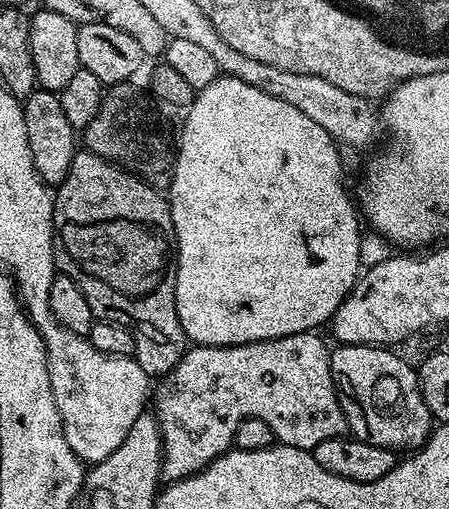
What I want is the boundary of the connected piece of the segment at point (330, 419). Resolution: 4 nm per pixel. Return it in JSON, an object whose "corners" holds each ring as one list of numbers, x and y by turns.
{"corners":[[319,332,299,333,298,335,286,335,279,337,273,341,255,341,254,343,246,343,245,345,197,345,193,344,191,348,185,352,182,358,174,368,159,382,160,390,155,390,154,405,156,401,156,409,154,408,154,416,158,427,160,428,160,438,162,439,162,447,164,448,164,461,160,465,160,471,165,482,171,483,181,481,184,477,192,477,196,473,201,473,207,465,214,459,218,459,222,454,233,448,233,437,238,425,248,417,257,417,258,420,266,423,273,431,275,440,282,445,290,447,298,447,299,449,307,449,311,451,314,447,318,447,318,443,326,443,326,439,334,439,335,437,343,437,348,433,348,424,346,423,346,415,340,406,340,400,336,398,336,385,332,381,332,368,330,367,330,345,320,338]]}

